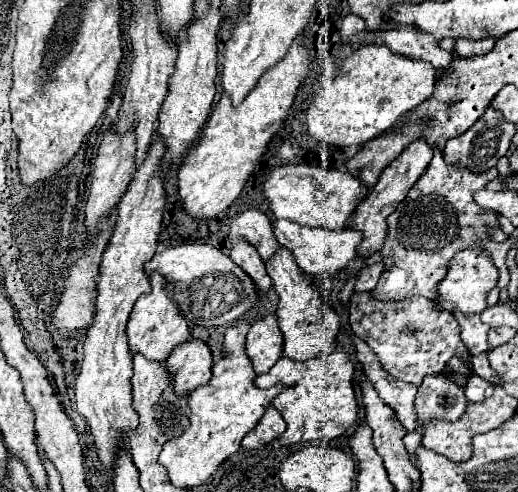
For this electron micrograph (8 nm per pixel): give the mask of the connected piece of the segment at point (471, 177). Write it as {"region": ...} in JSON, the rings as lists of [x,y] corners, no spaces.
{"region":[[[433,148],[433,150],[435,150],[433,160],[429,164],[429,168],[423,172],[421,180],[415,182],[415,186],[409,190],[407,198],[387,218],[387,240],[379,252],[383,256],[385,270],[381,274],[377,286],[371,292],[371,296],[381,302],[397,302],[397,300],[413,298],[417,294],[425,296],[425,298],[435,298],[435,288],[445,278],[449,260],[457,252],[467,250],[467,248],[485,252],[485,248],[481,246],[481,240],[489,242],[491,240],[489,232],[493,228],[499,228],[499,214],[485,212],[473,200],[475,192],[483,190],[487,186],[487,182],[491,182],[499,172],[495,168],[491,168],[491,172],[481,172],[481,174],[467,172],[467,168],[455,168],[455,164],[447,164],[443,160],[443,150],[439,150],[439,148]]]}

